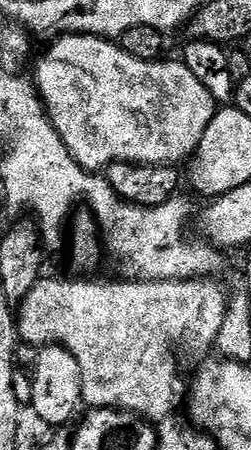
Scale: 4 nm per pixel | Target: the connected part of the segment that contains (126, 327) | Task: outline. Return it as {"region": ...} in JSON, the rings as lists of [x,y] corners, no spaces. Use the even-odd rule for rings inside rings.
{"region":[[[50,275],[39,280],[25,299],[17,306],[17,333],[34,347],[62,345],[64,349],[77,359],[81,367],[81,401],[91,409],[125,409],[129,413],[146,419],[151,423],[168,420],[175,409],[175,400],[185,389],[185,381],[179,378],[179,344],[182,343],[191,353],[203,353],[214,346],[217,335],[221,331],[221,323],[225,323],[225,315],[229,304],[229,293],[223,290],[223,285],[214,276],[190,277],[184,281],[148,281],[146,279],[130,279],[131,281],[58,281]]]}

